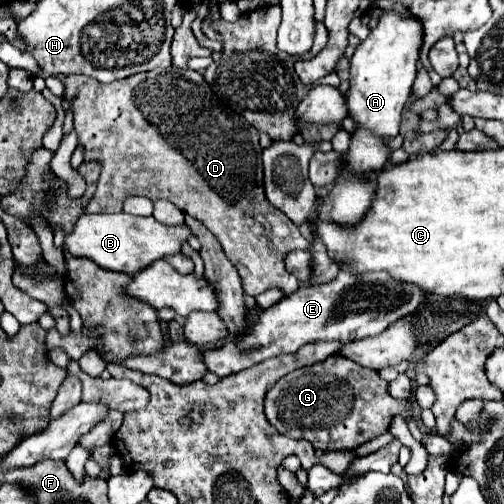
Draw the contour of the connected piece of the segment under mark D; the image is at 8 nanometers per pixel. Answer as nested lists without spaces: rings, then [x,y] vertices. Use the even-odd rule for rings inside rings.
[[[178,67],[166,71],[154,69],[108,85],[102,85],[88,75],[68,75],[64,81],[64,99],[72,107],[74,129],[78,145],[84,149],[84,161],[96,161],[102,167],[96,193],[84,213],[120,213],[124,199],[130,195],[142,195],[152,201],[168,199],[180,211],[202,221],[220,241],[226,257],[242,277],[244,293],[256,297],[268,289],[280,289],[284,295],[290,295],[300,287],[300,281],[288,273],[284,259],[288,251],[308,249],[310,241],[266,199],[258,131],[244,121],[242,115],[226,107],[200,73]],[[210,123],[234,123],[234,127],[230,131],[210,133]]]

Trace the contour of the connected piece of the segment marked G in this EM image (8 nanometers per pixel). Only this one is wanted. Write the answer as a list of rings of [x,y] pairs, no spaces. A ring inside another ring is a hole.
[[[340,355],[284,375],[266,393],[266,419],[280,435],[306,439],[320,451],[354,451],[388,431],[394,415],[402,415],[406,401],[388,395],[388,383],[374,369],[366,369]]]

